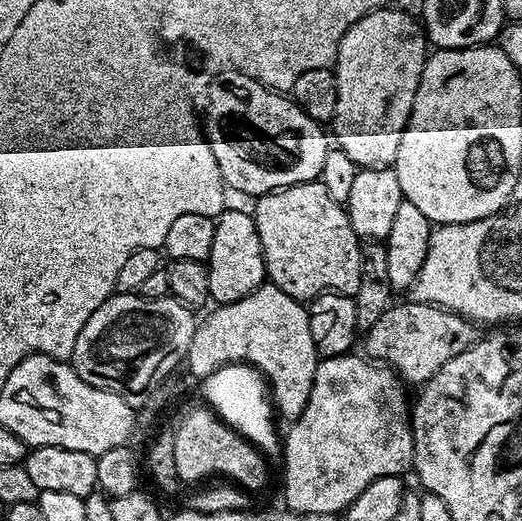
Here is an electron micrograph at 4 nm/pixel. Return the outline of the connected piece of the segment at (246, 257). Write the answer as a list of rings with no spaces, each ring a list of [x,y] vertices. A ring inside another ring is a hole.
[[[224,209],[215,219],[213,252],[207,257],[208,292],[215,304],[236,302],[249,296],[265,282],[263,249],[257,236],[257,224],[250,213],[243,210]]]

